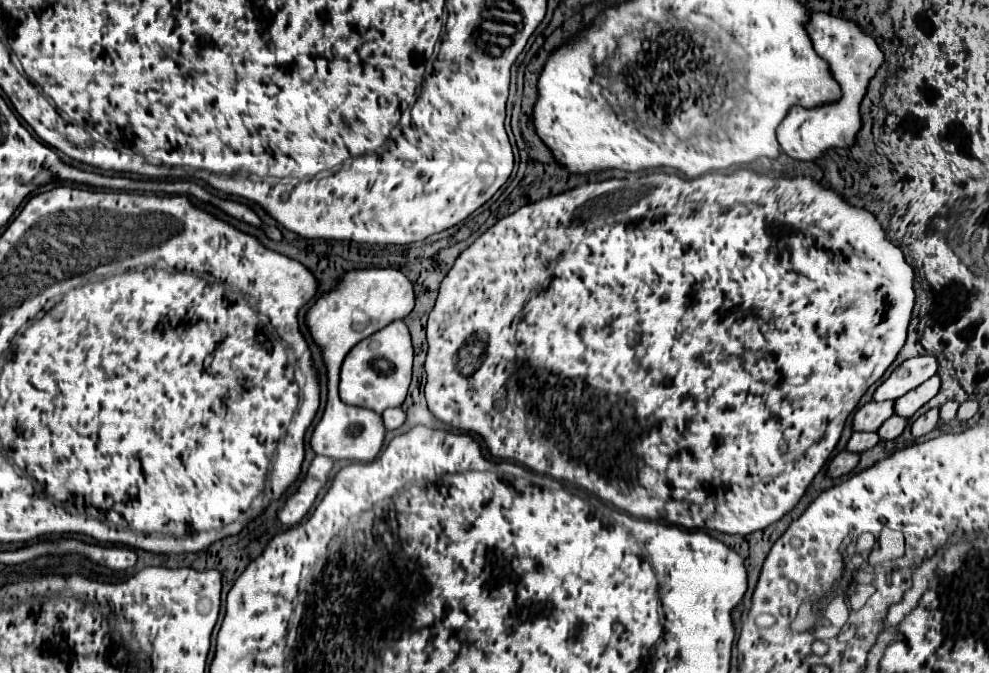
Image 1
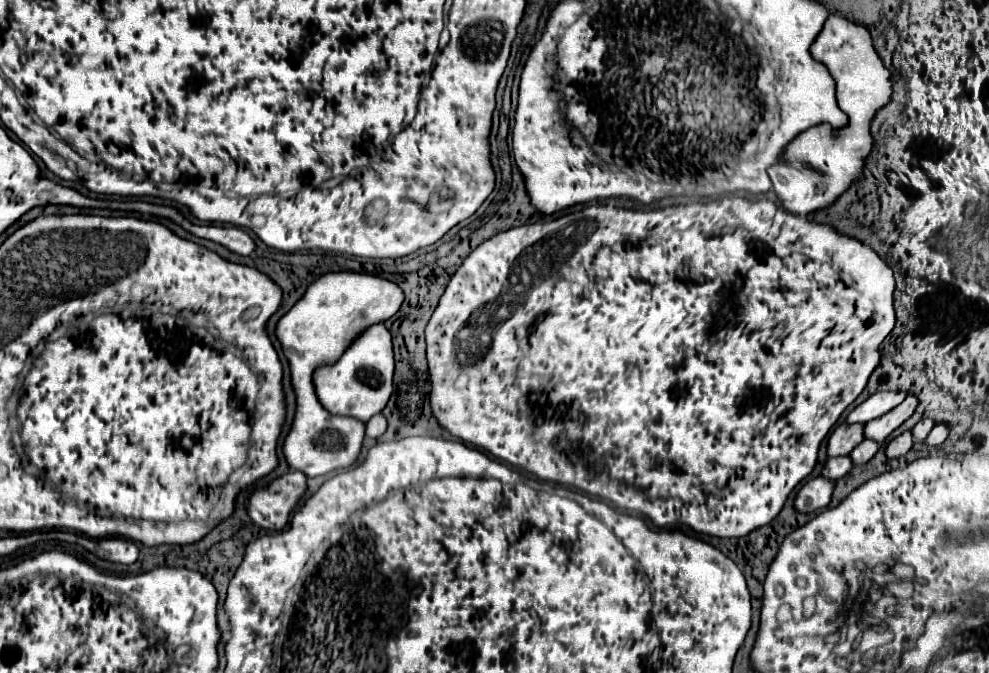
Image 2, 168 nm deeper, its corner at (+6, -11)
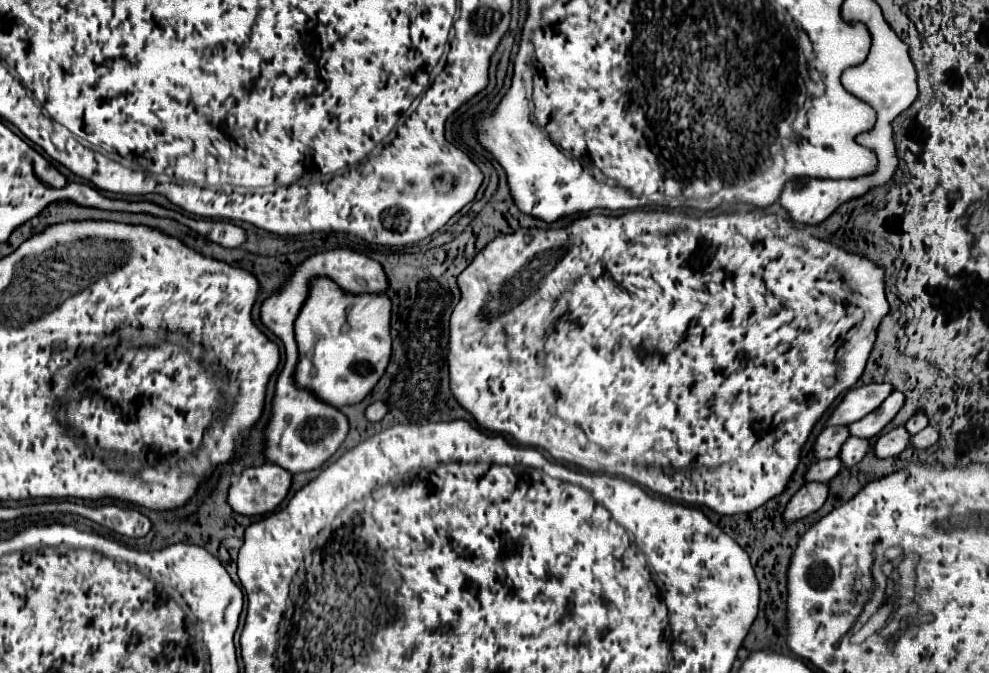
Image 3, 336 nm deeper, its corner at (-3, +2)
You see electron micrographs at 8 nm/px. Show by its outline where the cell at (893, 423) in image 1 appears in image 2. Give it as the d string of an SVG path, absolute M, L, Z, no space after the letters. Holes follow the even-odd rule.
M863 440L863 442L851 452L853 464L865 464L865 462L869 462L869 460L877 454L879 446L881 446L881 444L875 442L875 440Z

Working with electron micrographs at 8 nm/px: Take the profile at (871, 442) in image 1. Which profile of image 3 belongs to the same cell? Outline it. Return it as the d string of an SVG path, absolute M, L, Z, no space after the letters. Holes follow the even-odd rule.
M838 457L834 459L824 459L824 461L816 461L808 467L808 471L804 473L804 481L818 481L818 483L828 483L832 477L836 477L836 473L840 471L842 463Z

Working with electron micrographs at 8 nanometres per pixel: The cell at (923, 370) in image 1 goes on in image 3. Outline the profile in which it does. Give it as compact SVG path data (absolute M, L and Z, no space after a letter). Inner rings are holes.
M870 383L870 385L862 385L862 387L856 387L856 389L850 389L844 395L844 399L840 401L840 405L826 419L824 427L850 425L850 423L862 419L864 415L868 415L870 411L880 407L880 403L892 391L894 391L892 385L888 385L888 383Z

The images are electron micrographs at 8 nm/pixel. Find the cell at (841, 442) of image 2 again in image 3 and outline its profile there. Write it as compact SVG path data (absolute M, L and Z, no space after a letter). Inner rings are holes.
M828 427L824 429L814 443L814 457L816 459L828 459L836 457L840 451L840 445L850 437L848 427Z

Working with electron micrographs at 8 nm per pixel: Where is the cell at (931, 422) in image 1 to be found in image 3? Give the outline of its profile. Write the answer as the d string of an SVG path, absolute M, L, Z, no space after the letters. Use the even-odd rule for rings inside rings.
M896 427L896 429L880 435L880 439L874 445L874 455L880 459L896 457L908 447L908 441L910 441L908 431L904 427Z

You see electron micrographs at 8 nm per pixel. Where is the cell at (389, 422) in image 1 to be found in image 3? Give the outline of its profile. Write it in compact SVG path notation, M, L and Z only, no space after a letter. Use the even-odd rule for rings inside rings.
M376 401L376 403L372 403L372 405L366 407L364 415L366 415L368 421L380 421L386 415L386 405L380 403L380 401Z

